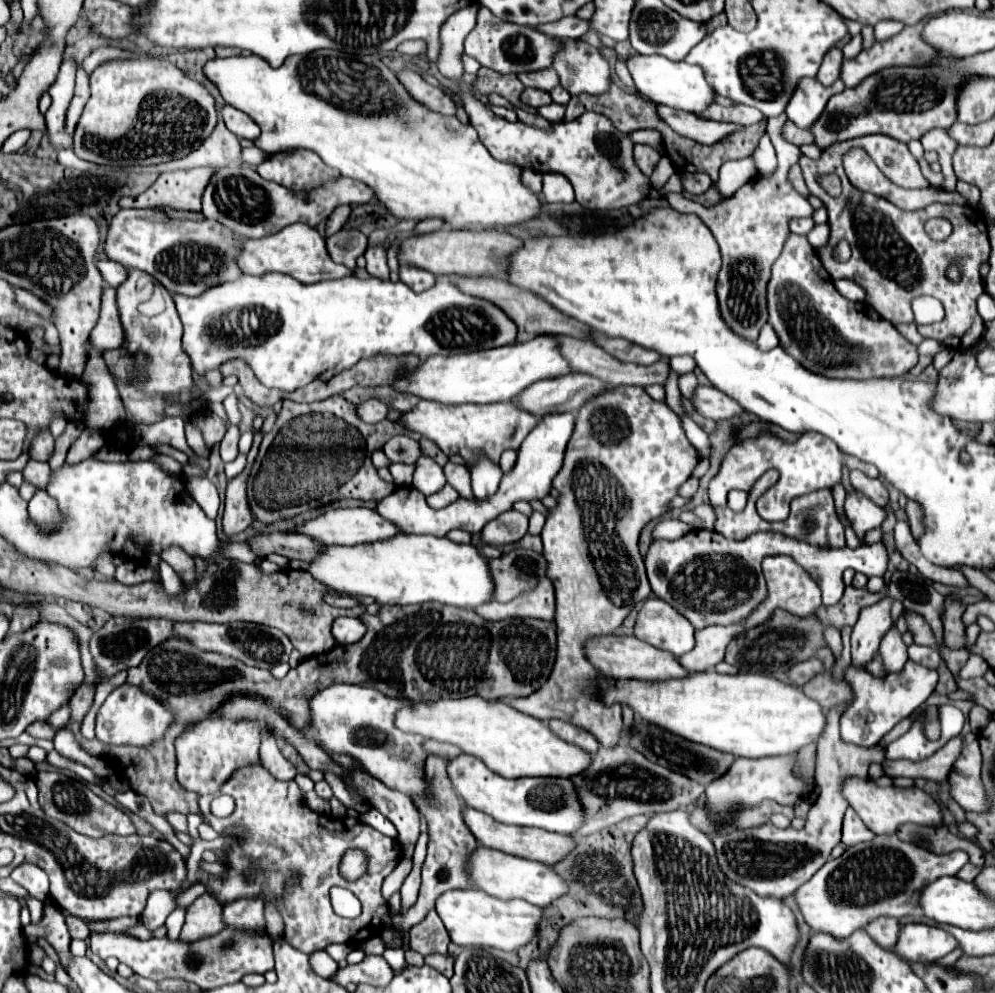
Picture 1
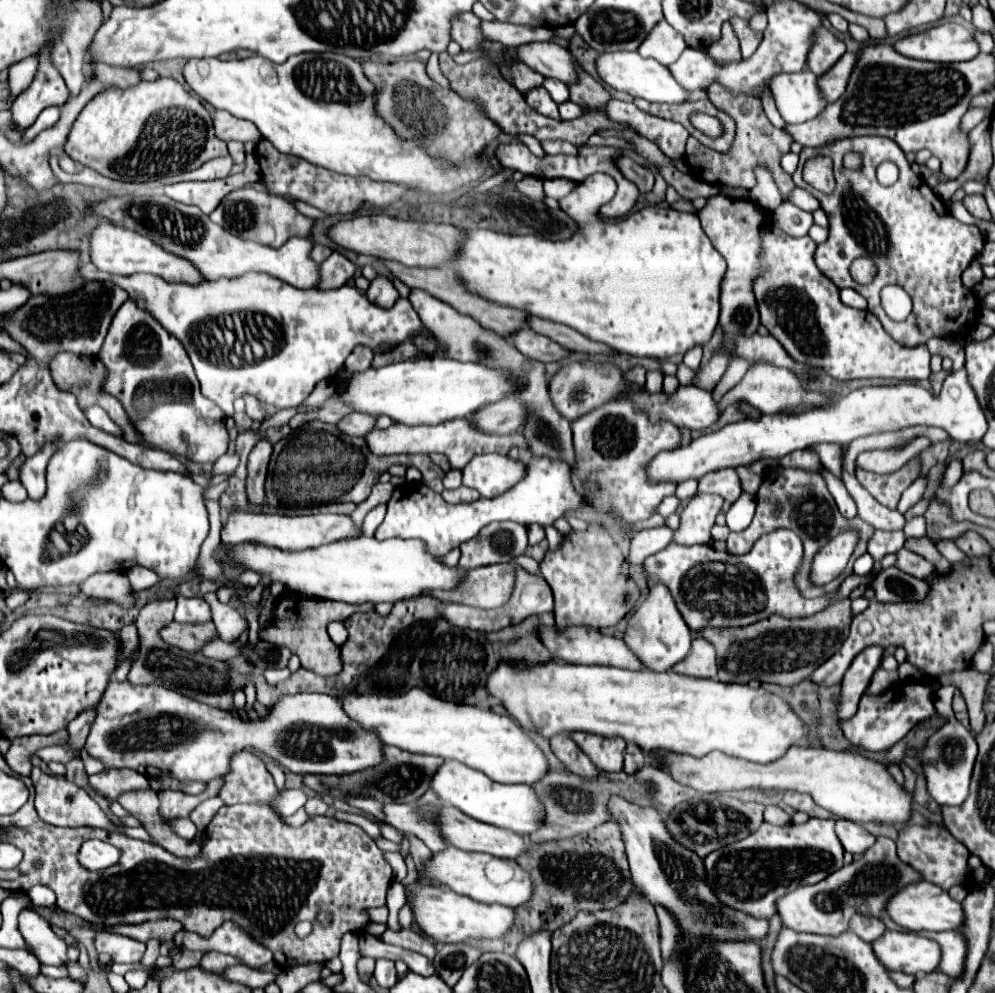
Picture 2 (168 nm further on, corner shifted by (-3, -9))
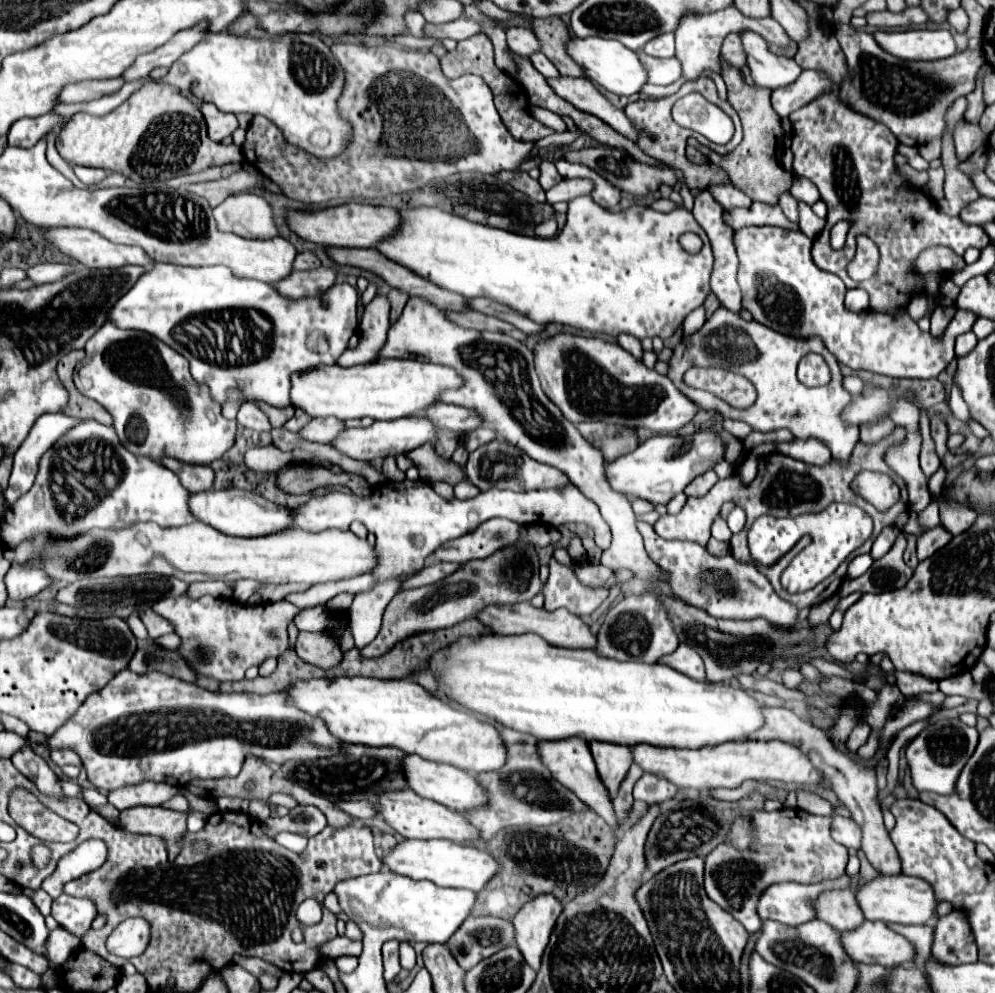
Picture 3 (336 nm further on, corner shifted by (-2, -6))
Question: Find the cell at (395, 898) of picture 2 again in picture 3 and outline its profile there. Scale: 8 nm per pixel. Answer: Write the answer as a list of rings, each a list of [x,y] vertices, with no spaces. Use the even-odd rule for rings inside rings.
[[[399,942],[399,956],[401,956],[401,966],[405,970],[411,970],[415,966],[415,950],[409,942]]]

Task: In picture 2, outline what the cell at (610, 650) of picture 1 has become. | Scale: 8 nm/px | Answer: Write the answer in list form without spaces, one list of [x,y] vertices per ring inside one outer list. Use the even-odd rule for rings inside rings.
[[[536,627],[536,631],[540,631],[542,635],[540,639],[544,639],[544,647],[548,647],[548,651],[552,651],[552,657],[560,661],[580,663],[580,665],[612,665],[612,667],[632,669],[632,671],[644,669],[640,659],[632,651],[628,651],[622,639],[602,635],[594,627],[568,627],[568,631],[560,631],[560,627]]]

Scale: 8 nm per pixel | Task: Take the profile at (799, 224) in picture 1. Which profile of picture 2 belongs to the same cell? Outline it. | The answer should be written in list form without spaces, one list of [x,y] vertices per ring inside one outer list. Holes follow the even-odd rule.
[[[781,203],[776,208],[774,225],[792,237],[802,237],[808,235],[808,229],[812,227],[812,213],[806,213],[790,203]]]

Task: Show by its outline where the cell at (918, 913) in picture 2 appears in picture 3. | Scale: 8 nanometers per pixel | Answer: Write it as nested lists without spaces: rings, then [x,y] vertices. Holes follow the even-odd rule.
[[[893,874],[893,876],[877,876],[869,884],[861,886],[857,890],[857,900],[863,908],[863,914],[867,920],[881,920],[885,924],[927,924],[937,918],[937,898],[929,882],[905,876],[905,874]]]

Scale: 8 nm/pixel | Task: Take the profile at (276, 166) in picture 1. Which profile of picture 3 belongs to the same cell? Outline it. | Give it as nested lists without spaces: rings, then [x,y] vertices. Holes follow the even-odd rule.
[[[333,44],[331,50],[347,72],[347,88],[343,90],[339,108],[343,110],[343,118],[351,120],[355,128],[355,140],[343,156],[337,156],[335,160],[307,156],[301,148],[287,144],[279,128],[263,116],[255,116],[247,128],[247,140],[243,144],[245,160],[279,184],[283,194],[293,200],[305,204],[323,204],[337,198],[373,200],[423,188],[437,178],[451,176],[453,172],[473,170],[481,174],[497,174],[501,170],[515,170],[535,146],[533,142],[519,142],[509,134],[483,78],[469,74],[457,80],[447,80],[439,68],[439,58],[431,52],[413,52],[393,46],[369,48],[359,44]]]

